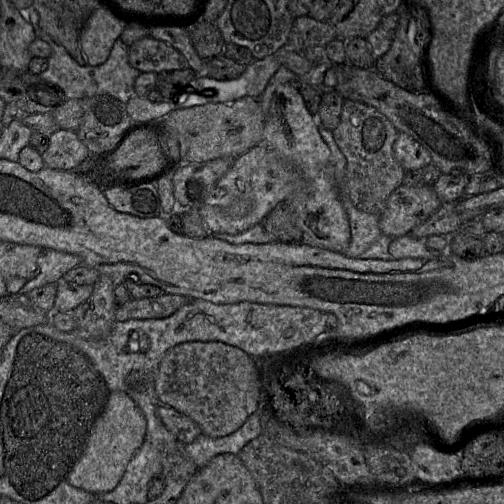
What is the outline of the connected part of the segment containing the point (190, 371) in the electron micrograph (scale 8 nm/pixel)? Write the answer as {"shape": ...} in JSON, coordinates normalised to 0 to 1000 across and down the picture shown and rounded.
{"shape":[[[415,677],[415,679],[367,679],[353,683],[339,690],[323,708],[317,722],[310,732],[310,752],[308,752],[308,778],[313,790],[315,802],[335,806],[343,812],[349,812],[355,817],[361,817],[375,825],[383,835],[387,835],[399,851],[403,863],[411,863],[425,869],[450,865],[468,853],[472,853],[492,831],[496,823],[510,817],[518,806],[518,812],[524,812],[524,778],[528,752],[532,744],[532,720],[524,714],[508,714],[494,706],[490,700],[478,692],[458,687],[433,677]]]}

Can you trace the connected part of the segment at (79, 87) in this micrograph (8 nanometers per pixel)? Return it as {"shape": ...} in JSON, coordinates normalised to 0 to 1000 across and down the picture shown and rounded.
{"shape":[[[52,24],[56,40],[63,46],[71,73],[99,87],[103,105],[95,115],[93,137],[77,149],[83,157],[115,169],[131,196],[165,196],[190,188],[216,188],[244,204],[252,204],[262,192],[272,190],[266,179],[270,155],[278,141],[266,135],[254,115],[254,93],[244,85],[240,71],[228,81],[214,117],[200,129],[163,131],[119,87],[113,87],[73,46],[73,32],[63,24]]]}

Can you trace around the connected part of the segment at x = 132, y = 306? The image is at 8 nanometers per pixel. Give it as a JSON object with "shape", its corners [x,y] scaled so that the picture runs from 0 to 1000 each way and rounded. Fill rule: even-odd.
{"shape":[[[333,581],[300,591],[262,591],[258,597],[234,605],[228,633],[242,639],[258,633],[331,631],[379,595],[383,593],[363,585]]]}

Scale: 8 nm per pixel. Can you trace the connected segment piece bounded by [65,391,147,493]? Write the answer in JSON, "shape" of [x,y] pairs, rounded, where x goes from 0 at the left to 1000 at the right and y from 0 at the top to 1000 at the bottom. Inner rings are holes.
{"shape":[[[220,776],[129,952],[139,962],[179,978],[222,974],[240,954],[258,913],[280,887],[290,851],[286,821],[264,792],[248,778]]]}

